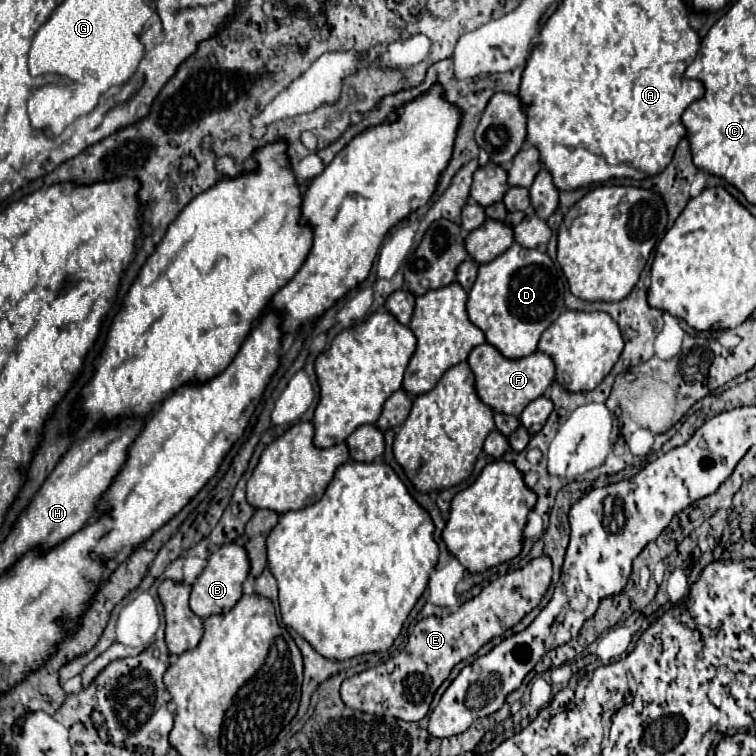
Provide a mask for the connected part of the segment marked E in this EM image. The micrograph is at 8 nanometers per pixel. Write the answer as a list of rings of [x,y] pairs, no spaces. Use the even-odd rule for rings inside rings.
[[[540,556],[540,558],[530,560],[526,566],[492,580],[476,598],[464,602],[454,614],[450,614],[446,618],[428,616],[428,618],[416,622],[416,626],[414,626],[414,630],[412,630],[412,634],[408,638],[408,644],[404,646],[404,650],[398,656],[394,656],[394,658],[386,660],[384,664],[374,666],[374,668],[366,670],[366,672],[360,672],[360,674],[356,674],[356,676],[352,676],[352,678],[342,682],[342,688],[340,688],[342,702],[348,708],[362,710],[362,712],[368,712],[368,714],[394,716],[394,718],[408,720],[408,722],[422,720],[426,716],[428,708],[430,708],[434,692],[448,678],[450,670],[458,662],[462,662],[464,658],[476,654],[488,640],[492,640],[496,636],[502,636],[504,630],[508,630],[514,624],[518,624],[532,608],[536,608],[538,602],[542,600],[542,596],[546,594],[546,590],[550,586],[550,580],[552,580],[552,562],[550,562],[548,556]]]

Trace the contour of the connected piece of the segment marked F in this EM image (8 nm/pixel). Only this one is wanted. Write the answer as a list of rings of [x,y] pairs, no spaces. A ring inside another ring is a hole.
[[[480,344],[468,356],[468,366],[474,374],[474,388],[478,398],[494,412],[520,416],[528,402],[540,398],[544,390],[554,382],[554,362],[542,352],[534,352],[526,358],[508,360],[494,346]]]

